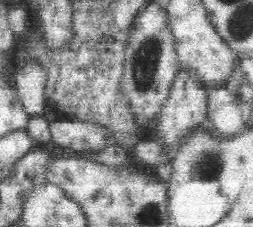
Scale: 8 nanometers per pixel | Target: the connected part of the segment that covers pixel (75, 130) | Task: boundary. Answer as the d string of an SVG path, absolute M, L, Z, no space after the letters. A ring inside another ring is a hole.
M50 120L50 145L59 151L85 151L106 148L108 131L97 124L70 120Z

